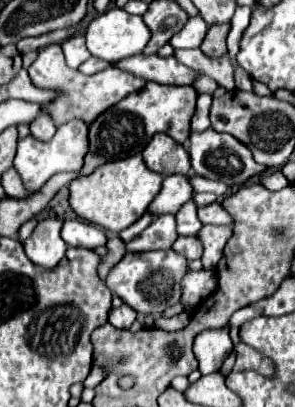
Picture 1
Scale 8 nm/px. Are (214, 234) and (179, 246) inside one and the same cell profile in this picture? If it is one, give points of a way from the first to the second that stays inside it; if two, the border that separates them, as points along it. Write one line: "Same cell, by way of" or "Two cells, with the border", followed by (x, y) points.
Two cells, with the border (197, 236), (198, 239), (200, 239), (200, 241), (202, 242), (202, 245), (204, 246), (203, 255), (201, 259)

